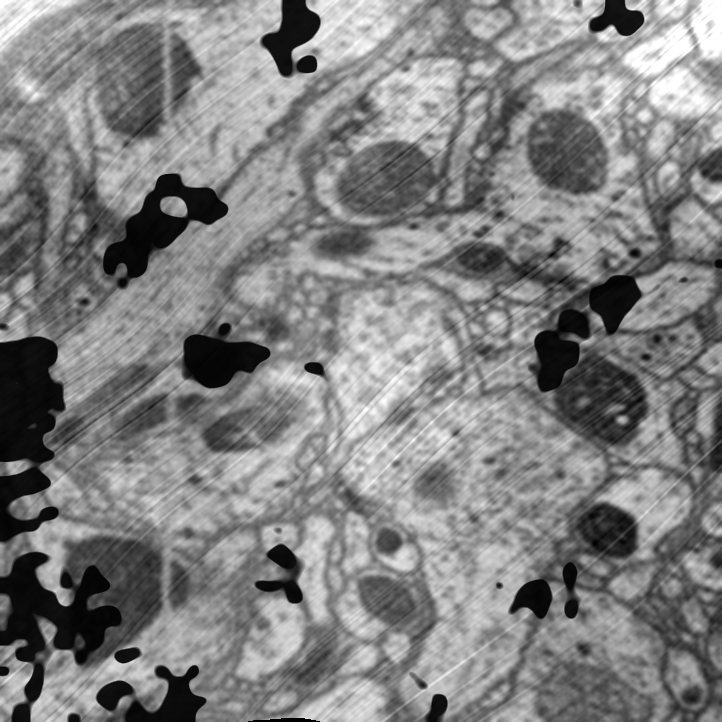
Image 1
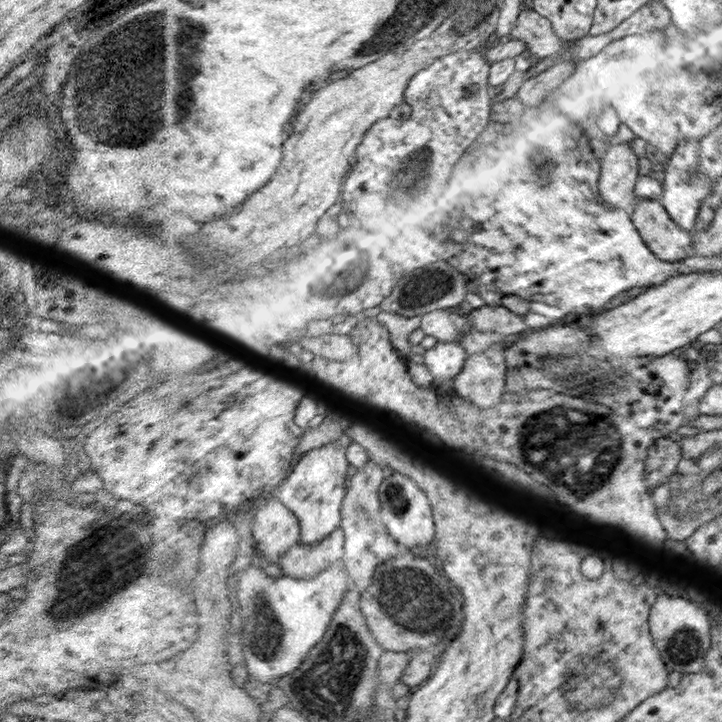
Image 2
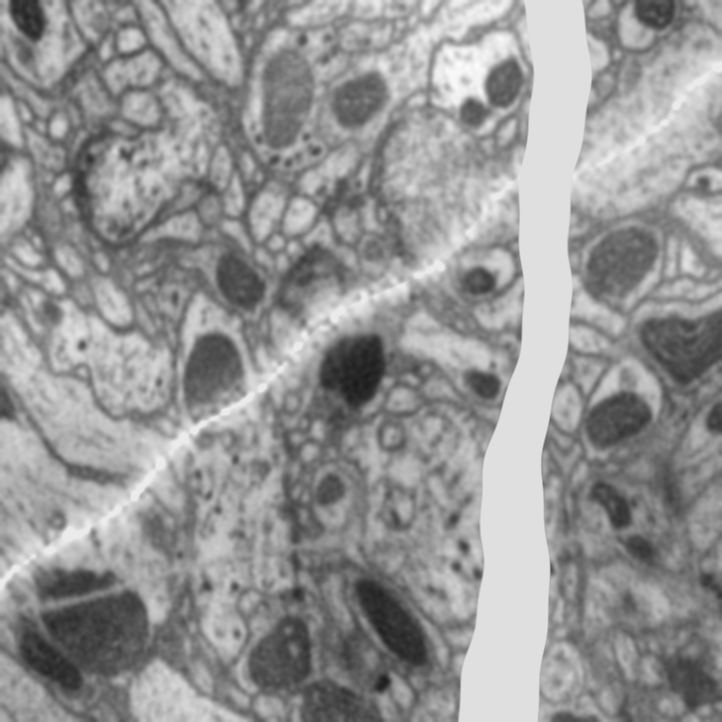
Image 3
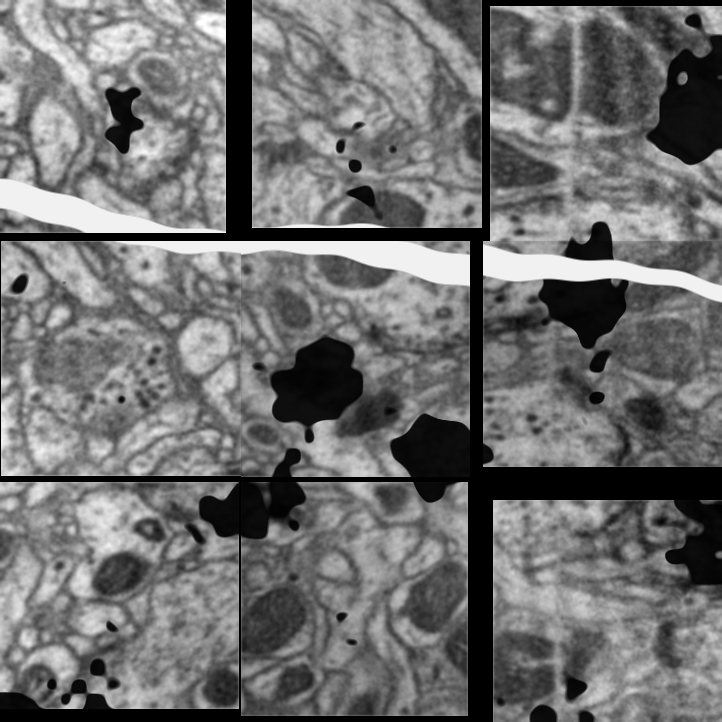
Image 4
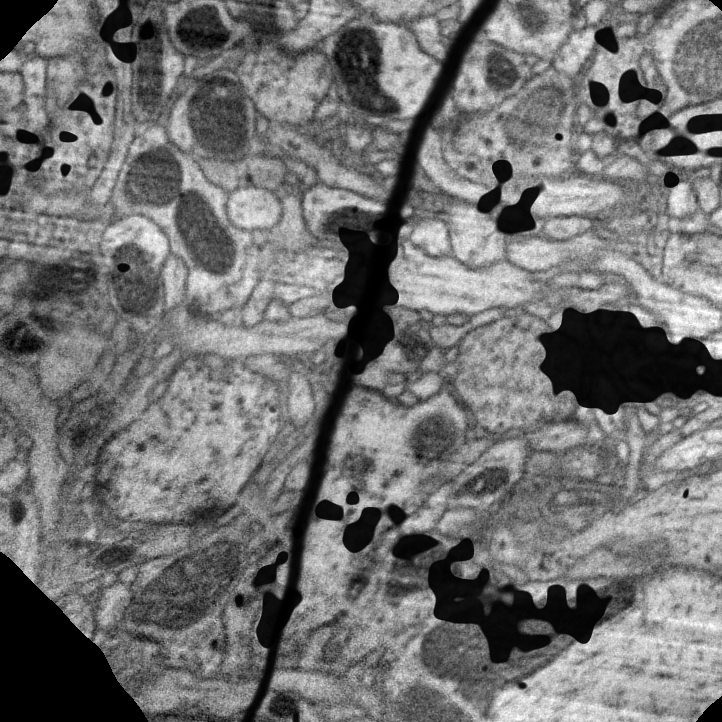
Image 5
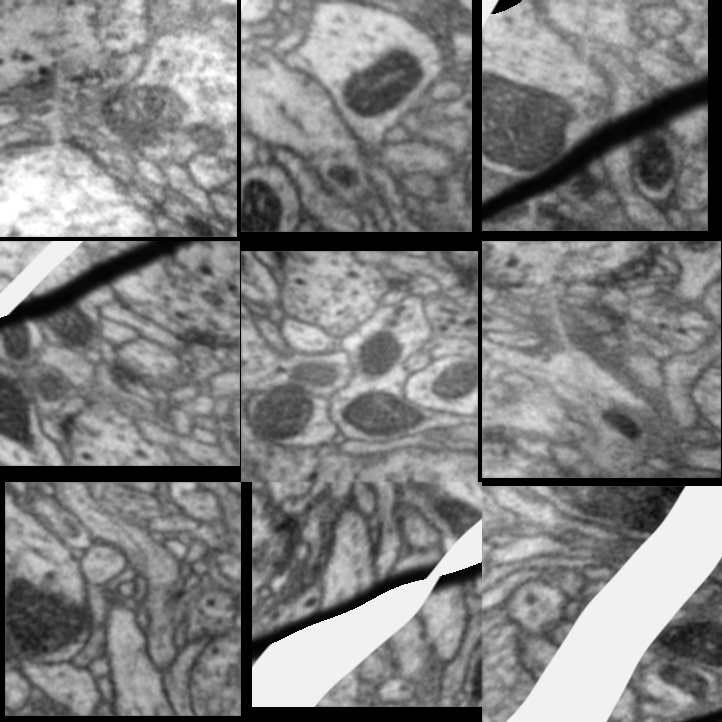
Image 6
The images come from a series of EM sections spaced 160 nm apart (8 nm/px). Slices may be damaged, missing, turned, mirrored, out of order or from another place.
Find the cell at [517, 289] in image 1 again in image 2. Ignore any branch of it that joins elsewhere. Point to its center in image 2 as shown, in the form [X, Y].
[495, 318]

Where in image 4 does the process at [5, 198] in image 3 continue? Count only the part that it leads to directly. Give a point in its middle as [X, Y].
[107, 48]

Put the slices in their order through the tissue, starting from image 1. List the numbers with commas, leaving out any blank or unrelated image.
1, 2, 3, 4, 5, 6

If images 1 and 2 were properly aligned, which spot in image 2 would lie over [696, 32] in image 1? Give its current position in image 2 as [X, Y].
[672, 24]

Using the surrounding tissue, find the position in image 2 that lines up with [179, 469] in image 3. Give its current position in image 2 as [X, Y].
[294, 234]

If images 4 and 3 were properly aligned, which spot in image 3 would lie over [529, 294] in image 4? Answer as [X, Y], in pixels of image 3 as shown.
[269, 532]

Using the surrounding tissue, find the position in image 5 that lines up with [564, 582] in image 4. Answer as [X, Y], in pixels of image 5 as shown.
[95, 386]

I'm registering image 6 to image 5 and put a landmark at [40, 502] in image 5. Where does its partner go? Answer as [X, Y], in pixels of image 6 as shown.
[683, 299]

